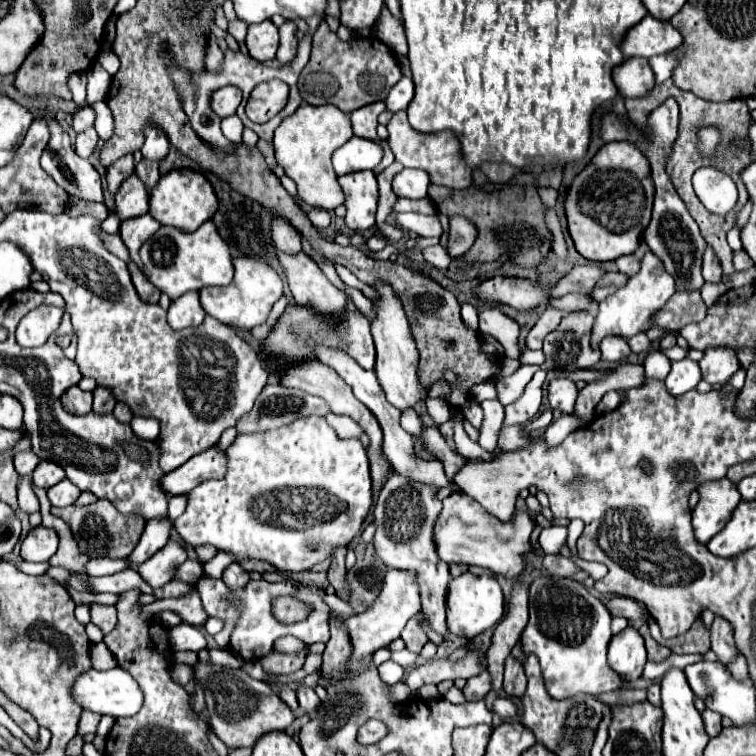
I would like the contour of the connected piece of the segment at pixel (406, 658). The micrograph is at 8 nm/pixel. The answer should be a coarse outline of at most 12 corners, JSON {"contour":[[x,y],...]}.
{"contour":[[408,650],[392,652],[390,660],[400,666],[416,662],[416,654]]}

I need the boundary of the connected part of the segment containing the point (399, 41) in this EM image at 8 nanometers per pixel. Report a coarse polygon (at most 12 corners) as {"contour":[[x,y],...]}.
{"contour":[[382,8],[371,36],[406,56],[402,22]]}

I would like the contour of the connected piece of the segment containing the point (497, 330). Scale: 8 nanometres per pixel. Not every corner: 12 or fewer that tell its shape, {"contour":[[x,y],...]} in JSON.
{"contour":[[484,308],[480,332],[494,336],[508,358],[520,356],[518,324],[498,308]]}

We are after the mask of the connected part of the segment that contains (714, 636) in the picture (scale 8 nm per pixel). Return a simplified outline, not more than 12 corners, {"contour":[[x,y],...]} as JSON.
{"contour":[[714,620],[710,640],[718,660],[728,666],[740,654],[732,624]]}

